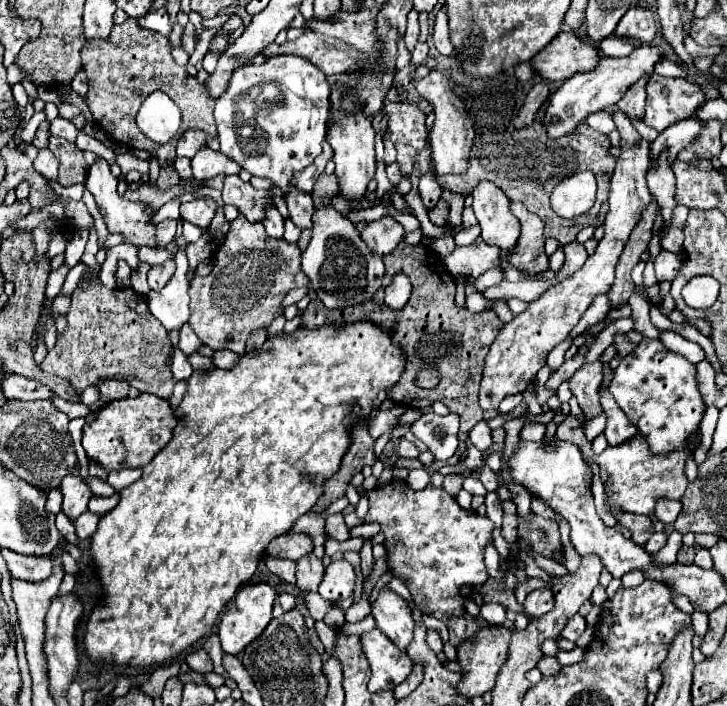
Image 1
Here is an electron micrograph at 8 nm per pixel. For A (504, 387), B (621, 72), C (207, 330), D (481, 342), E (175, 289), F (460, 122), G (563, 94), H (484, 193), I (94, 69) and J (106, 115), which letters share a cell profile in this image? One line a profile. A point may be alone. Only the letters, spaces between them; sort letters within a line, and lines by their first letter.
A
B G
C
D
E
F
H
I J

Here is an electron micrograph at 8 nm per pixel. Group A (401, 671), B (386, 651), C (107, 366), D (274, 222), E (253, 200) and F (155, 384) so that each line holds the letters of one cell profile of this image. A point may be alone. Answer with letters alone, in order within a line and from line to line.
A B
C F
D
E

